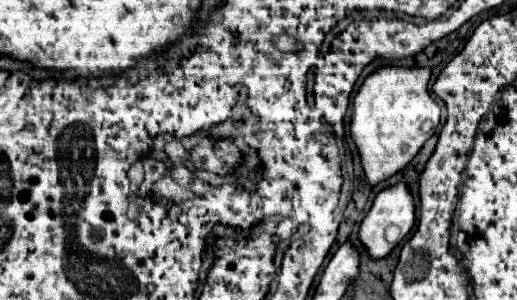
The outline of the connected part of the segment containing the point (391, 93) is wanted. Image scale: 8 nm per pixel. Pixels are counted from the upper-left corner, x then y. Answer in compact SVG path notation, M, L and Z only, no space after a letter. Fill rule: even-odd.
M383 67L383 69L377 69L373 75L369 75L363 81L361 89L357 91L353 99L353 113L351 113L351 139L357 145L357 151L361 155L361 165L371 187L403 171L411 163L411 159L421 151L425 141L431 135L435 135L435 129L441 119L441 109L429 95L429 89L427 89L429 77L431 77L429 69Z

